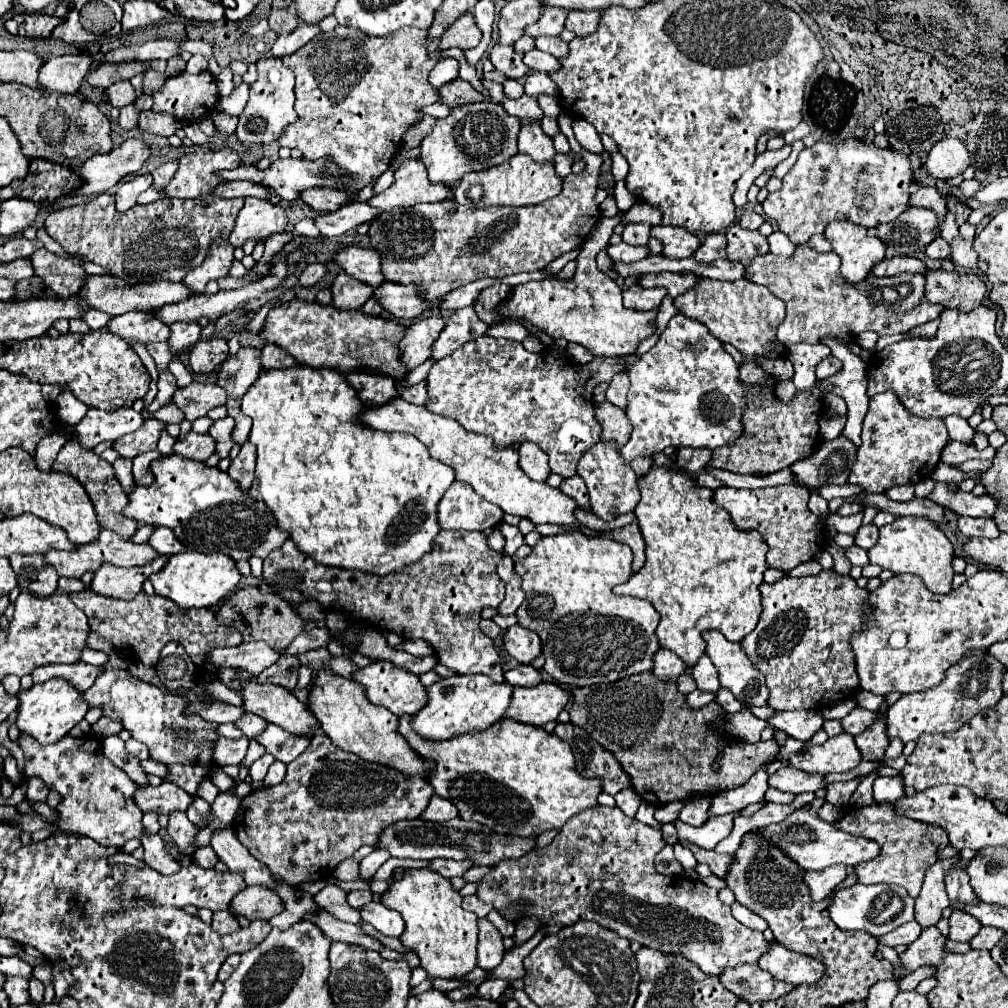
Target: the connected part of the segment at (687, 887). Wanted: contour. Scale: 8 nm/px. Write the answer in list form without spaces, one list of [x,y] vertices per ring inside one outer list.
[[[590,807],[586,811],[582,811],[580,815],[574,815],[570,819],[570,823],[566,823],[566,827],[562,827],[562,831],[558,833],[558,837],[548,845],[548,847],[542,847],[542,849],[534,849],[530,851],[528,855],[524,855],[522,859],[512,859],[512,861],[502,861],[498,865],[494,865],[492,873],[488,877],[484,877],[478,885],[478,897],[484,901],[484,903],[490,903],[494,905],[494,909],[506,909],[508,903],[512,901],[520,901],[520,903],[526,903],[530,901],[530,907],[524,907],[526,909],[526,915],[536,915],[542,919],[542,925],[574,925],[578,921],[596,921],[598,925],[606,927],[606,929],[612,929],[616,931],[618,935],[630,939],[630,941],[638,941],[650,949],[656,949],[656,951],[662,951],[662,953],[680,953],[684,955],[686,959],[690,959],[692,963],[696,963],[706,975],[720,975],[726,967],[734,967],[734,965],[740,965],[740,963],[756,963],[766,951],[768,951],[768,941],[762,933],[758,931],[752,931],[748,927],[744,927],[742,923],[738,923],[732,913],[730,913],[730,907],[724,905],[720,899],[718,899],[718,891],[700,883],[700,881],[694,881],[694,879],[686,879],[686,877],[666,877],[666,875],[660,875],[656,869],[654,869],[654,857],[656,853],[664,847],[664,839],[662,839],[662,833],[660,829],[652,829],[644,823],[640,823],[638,819],[632,819],[628,815],[624,815],[618,807]]]

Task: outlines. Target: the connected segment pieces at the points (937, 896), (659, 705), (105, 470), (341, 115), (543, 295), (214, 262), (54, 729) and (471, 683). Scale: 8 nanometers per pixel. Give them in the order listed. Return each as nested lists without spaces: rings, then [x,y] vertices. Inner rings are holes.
[[[950,859],[950,863],[936,861],[926,873],[924,887],[916,897],[916,905],[914,905],[914,919],[922,925],[922,929],[936,925],[942,917],[942,911],[950,905],[942,879],[944,879],[944,873],[950,867],[954,867],[954,863],[958,863],[958,859]]]
[[[652,671],[610,685],[578,687],[570,707],[570,723],[588,731],[610,751],[628,773],[636,793],[654,807],[736,789],[778,755],[780,743],[776,739],[744,743],[720,735],[714,723],[722,715],[724,709],[716,701],[692,709],[676,683],[660,681]]]
[[[70,439],[58,453],[54,465],[52,465],[52,471],[64,471],[64,473],[70,473],[74,475],[86,489],[86,493],[90,495],[90,501],[96,509],[96,517],[98,517],[98,523],[102,529],[110,529],[114,533],[118,533],[120,537],[132,537],[138,529],[138,523],[134,523],[134,519],[128,519],[124,517],[122,509],[128,505],[128,495],[122,489],[122,485],[116,481],[114,477],[114,469],[108,461],[104,461],[100,455],[96,455],[94,451],[90,449],[84,449],[76,439]]]
[[[342,25],[316,35],[288,59],[296,73],[298,121],[286,127],[278,143],[300,149],[310,161],[330,157],[348,171],[348,191],[364,189],[390,167],[402,135],[422,121],[422,107],[440,99],[428,83],[428,73],[440,59],[428,57],[426,35],[428,31],[402,27],[392,37],[368,37]]]
[[[618,213],[612,219],[602,219],[594,227],[594,231],[588,235],[588,239],[584,243],[586,247],[582,249],[582,253],[576,259],[576,275],[574,275],[572,281],[544,279],[544,281],[530,281],[530,283],[518,285],[518,287],[514,287],[510,299],[502,305],[502,315],[506,315],[508,319],[516,317],[520,321],[532,323],[538,329],[544,329],[554,339],[556,337],[564,337],[566,341],[580,343],[592,355],[598,355],[598,357],[602,357],[602,355],[628,355],[628,353],[634,353],[638,343],[642,339],[650,337],[656,331],[656,309],[652,309],[652,311],[630,311],[630,309],[626,309],[622,305],[622,289],[620,289],[620,285],[596,267],[596,253],[608,245],[612,229],[618,223],[622,223],[622,213]]]
[[[224,237],[214,239],[210,243],[204,263],[198,265],[194,271],[190,271],[190,275],[186,275],[186,279],[184,279],[186,287],[190,287],[194,293],[202,293],[208,281],[226,277],[232,267],[232,261],[234,261],[232,251],[234,251],[234,247],[230,245],[228,239],[224,239]]]
[[[62,677],[48,679],[46,683],[34,685],[28,691],[20,691],[18,699],[20,699],[20,707],[18,707],[16,723],[18,723],[20,731],[32,735],[42,745],[60,741],[64,735],[68,735],[68,731],[76,723],[80,723],[84,719],[86,711],[90,709],[88,703],[82,699],[82,693],[78,689],[74,689],[74,685]]]
[[[458,675],[446,677],[428,687],[428,705],[414,715],[414,731],[432,741],[444,741],[470,729],[482,729],[492,725],[498,717],[504,717],[512,701],[512,685],[496,683],[486,675]]]

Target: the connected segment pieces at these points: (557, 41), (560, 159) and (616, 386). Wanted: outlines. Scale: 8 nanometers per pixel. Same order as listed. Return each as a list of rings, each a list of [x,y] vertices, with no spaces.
[[[538,37],[536,39],[536,49],[548,51],[548,53],[552,53],[558,59],[568,55],[568,43],[562,41],[560,37]]]
[[[556,153],[556,155],[554,155],[554,165],[556,165],[558,177],[564,177],[566,173],[570,173],[572,163],[574,163],[574,159],[572,159],[570,155],[560,155],[560,153]]]
[[[620,373],[616,375],[610,385],[608,385],[608,391],[606,391],[606,401],[610,401],[612,405],[620,407],[620,409],[626,409],[628,407],[628,387],[630,387],[630,379],[628,379],[628,373]]]

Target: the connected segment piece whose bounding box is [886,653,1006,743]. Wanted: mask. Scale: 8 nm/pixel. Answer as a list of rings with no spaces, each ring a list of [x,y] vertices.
[[[984,653],[982,657],[966,657],[962,663],[956,663],[948,673],[942,685],[932,687],[930,691],[906,693],[886,711],[886,733],[890,739],[902,739],[904,743],[916,741],[924,733],[950,733],[962,727],[968,719],[978,715],[986,707],[994,707],[1004,695],[1002,675],[1006,665],[1000,663],[994,655]]]

